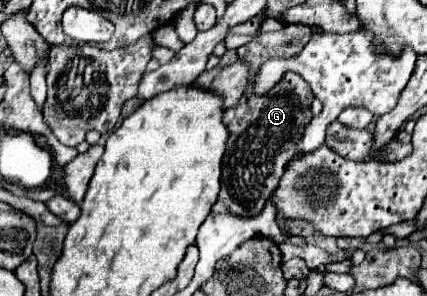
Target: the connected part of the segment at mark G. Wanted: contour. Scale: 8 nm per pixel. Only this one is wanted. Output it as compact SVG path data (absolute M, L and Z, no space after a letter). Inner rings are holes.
M289 72L267 96L255 96L251 88L247 88L237 106L225 110L223 122L229 130L229 138L221 162L221 192L213 212L233 212L241 216L261 212L313 116L311 102L313 92L309 84L299 74Z

